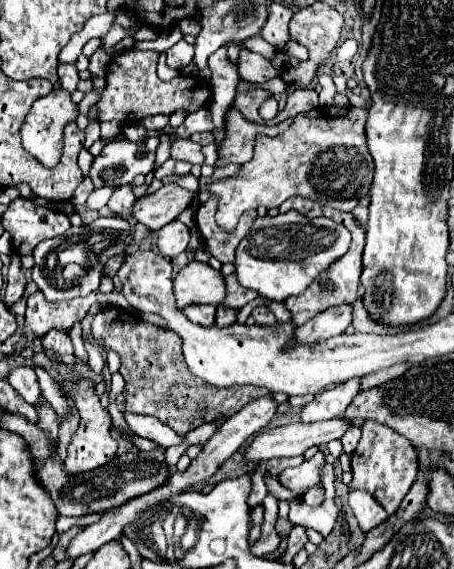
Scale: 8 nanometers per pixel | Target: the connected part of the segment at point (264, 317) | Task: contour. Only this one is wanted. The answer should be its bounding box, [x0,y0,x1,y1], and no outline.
[252,306,276,324]

